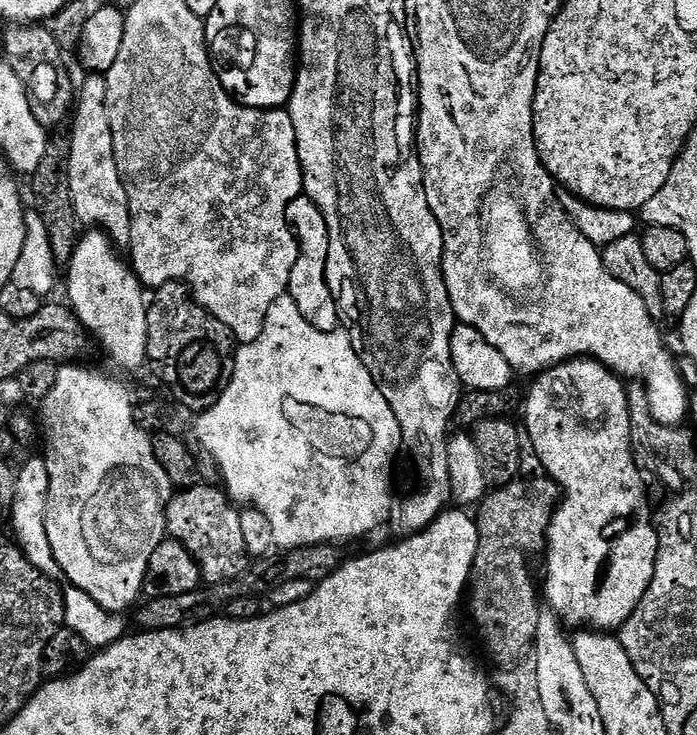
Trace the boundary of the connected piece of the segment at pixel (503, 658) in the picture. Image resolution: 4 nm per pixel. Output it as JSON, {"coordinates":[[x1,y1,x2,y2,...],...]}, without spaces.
{"coordinates":[[517,478,504,488,489,491,478,508,480,541,470,581,472,620,489,654,500,666,512,666,524,660,535,642,542,606,536,602,538,584,532,581,528,556,545,551,548,527,558,504,555,480,524,479]]}

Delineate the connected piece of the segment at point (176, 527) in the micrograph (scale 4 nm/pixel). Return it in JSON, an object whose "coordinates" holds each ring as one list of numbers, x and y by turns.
{"coordinates":[[199,487,188,488,185,492,177,491,173,495,168,504,168,536,191,554,207,583,226,583,238,578,250,565,239,521,241,509,219,487]]}

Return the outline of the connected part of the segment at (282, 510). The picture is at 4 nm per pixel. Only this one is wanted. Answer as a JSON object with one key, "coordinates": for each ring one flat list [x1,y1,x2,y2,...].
{"coordinates":[[285,294,277,298,274,306,270,306,266,314,266,326,262,326,262,334,258,334,254,342,240,344,237,347,236,365,227,386,220,393,218,402,213,408,205,408,195,417,196,440,219,468,227,495,236,502,245,500,245,505,257,508,270,520,275,532,277,549,306,549,312,545,352,540,355,536,364,536,367,532,374,531,387,518,388,511,392,508,392,475,394,475,393,467,388,464,388,456,396,460,397,456,392,453,392,448,400,452,402,443,398,419,394,416,376,416,376,412,384,412,384,405,387,402,386,398,380,400,382,392,376,392,376,388,372,388,372,382,373,380,368,380,368,372,361,367,348,333,343,330,323,332,310,326,310,322,302,318,294,298]]}

